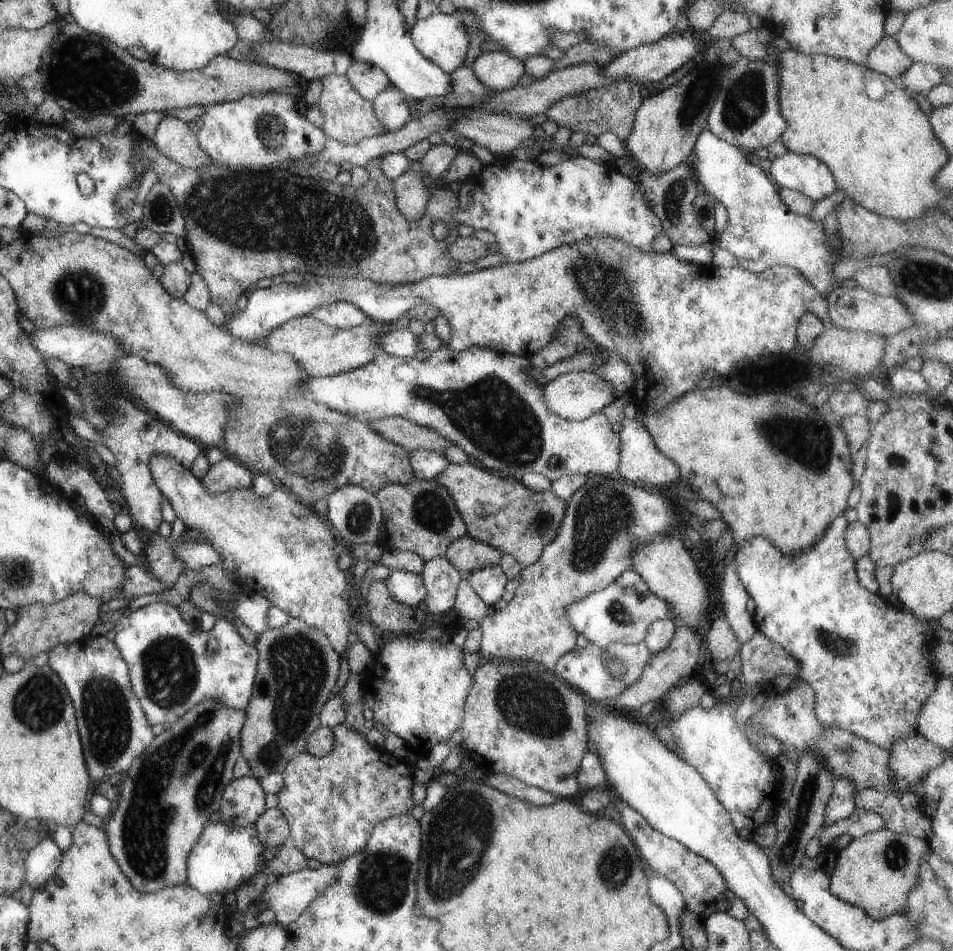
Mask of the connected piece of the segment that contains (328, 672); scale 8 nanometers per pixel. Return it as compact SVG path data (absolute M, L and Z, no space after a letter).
M289 618L285 625L275 629L265 628L261 634L256 635L253 644L257 653L256 673L249 702L244 710L245 722L239 730L239 757L245 760L249 767L249 775L258 779L265 774L281 774L289 758L305 751L307 738L320 727L319 711L331 696L343 657L333 650L321 630L307 626L299 618Z

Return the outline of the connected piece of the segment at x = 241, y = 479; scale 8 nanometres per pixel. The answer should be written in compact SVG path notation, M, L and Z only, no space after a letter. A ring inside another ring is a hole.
M223 457L218 463L210 465L205 476L198 481L209 494L215 494L232 488L247 488L250 486L253 475L254 472L233 458Z

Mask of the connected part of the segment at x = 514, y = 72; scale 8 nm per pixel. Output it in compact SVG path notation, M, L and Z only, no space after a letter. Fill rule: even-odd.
M503 50L480 52L470 64L471 72L493 93L513 87L524 72L522 61L507 56Z

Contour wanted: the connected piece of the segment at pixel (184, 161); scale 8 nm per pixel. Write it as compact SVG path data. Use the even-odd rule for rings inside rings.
M165 114L150 140L161 156L177 162L183 168L196 169L213 163L213 160L197 144L194 131L192 125Z

